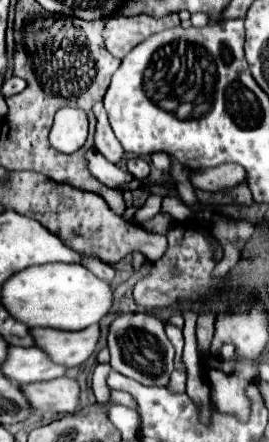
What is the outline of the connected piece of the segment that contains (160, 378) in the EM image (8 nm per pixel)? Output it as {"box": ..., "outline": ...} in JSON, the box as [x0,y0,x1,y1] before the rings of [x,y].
{"box":[107,311,175,387],"outline":[[[139,311],[119,313],[115,317],[115,321],[109,325],[107,345],[111,351],[109,363],[117,373],[135,379],[141,385],[157,385],[157,387],[167,385],[167,381],[173,373],[175,349],[165,335],[165,323],[161,319],[157,319],[149,313],[139,313]]]}

